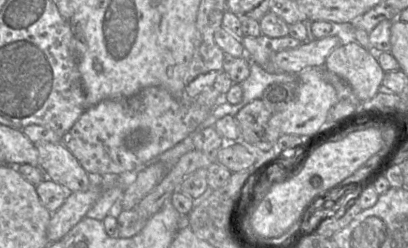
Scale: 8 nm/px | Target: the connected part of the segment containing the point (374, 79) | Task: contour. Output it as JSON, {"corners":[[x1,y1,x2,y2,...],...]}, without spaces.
{"corners":[[343,36,343,41,328,55,324,69,342,78,360,102,372,99,382,89,385,72,373,46,367,50,353,39]]}

